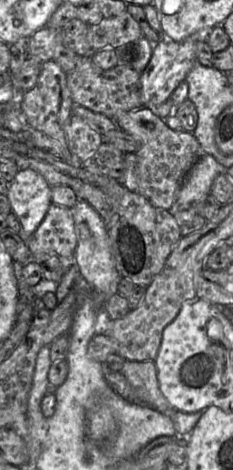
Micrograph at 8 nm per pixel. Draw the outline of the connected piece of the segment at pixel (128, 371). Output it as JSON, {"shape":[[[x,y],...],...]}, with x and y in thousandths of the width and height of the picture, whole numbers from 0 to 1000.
{"shape":[[[536,768],[515,789],[575,830],[575,853],[747,889],[760,872],[742,868],[682,828],[674,785],[661,768]]]}

